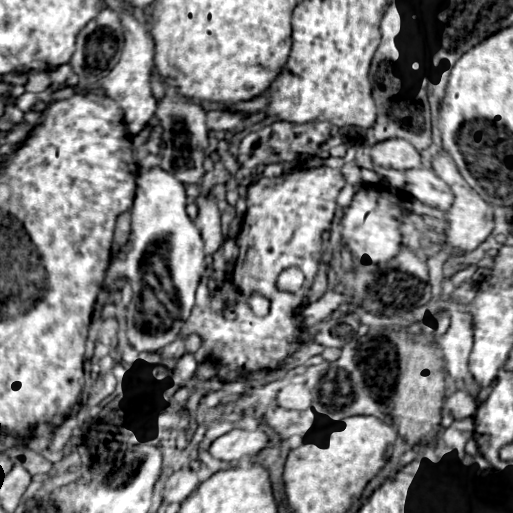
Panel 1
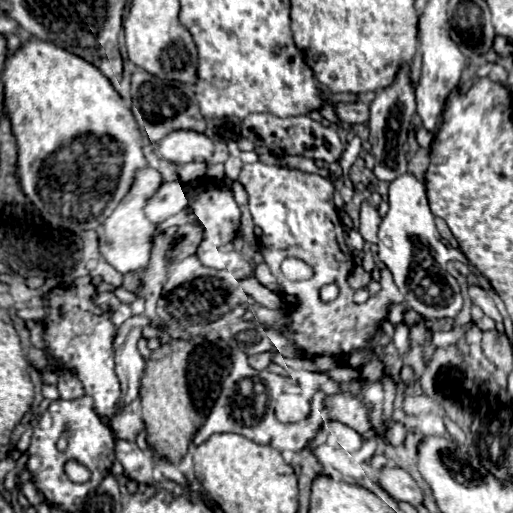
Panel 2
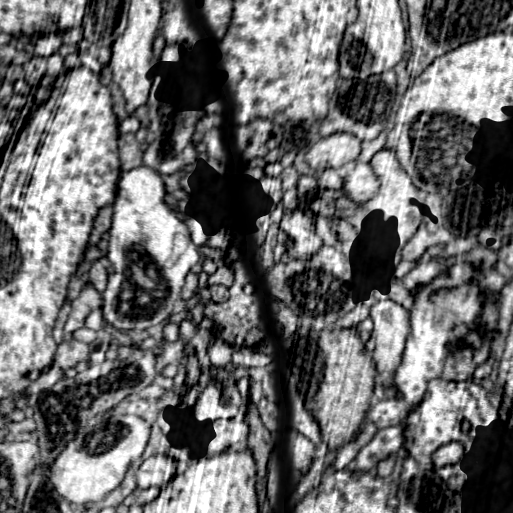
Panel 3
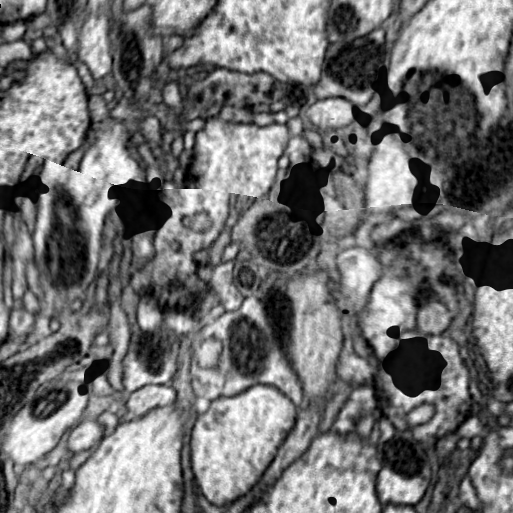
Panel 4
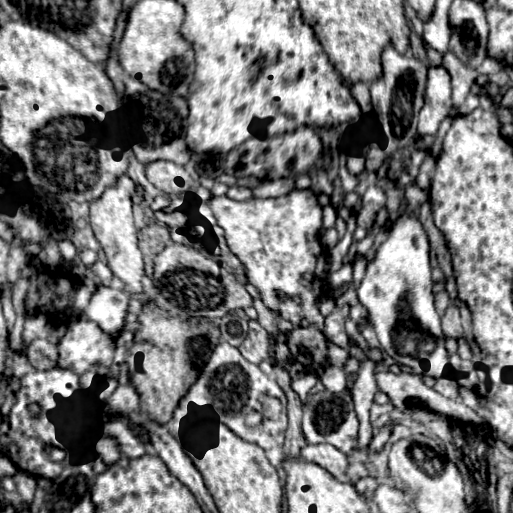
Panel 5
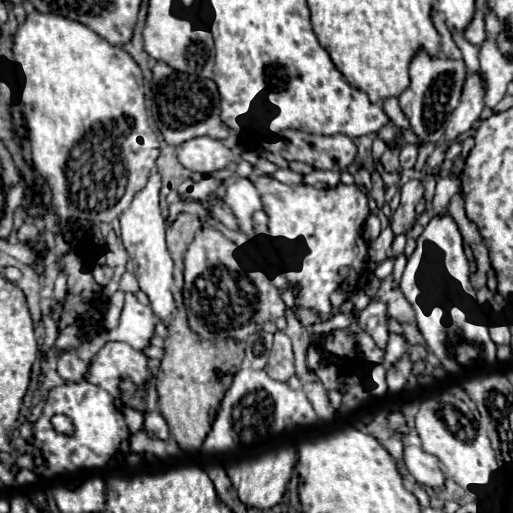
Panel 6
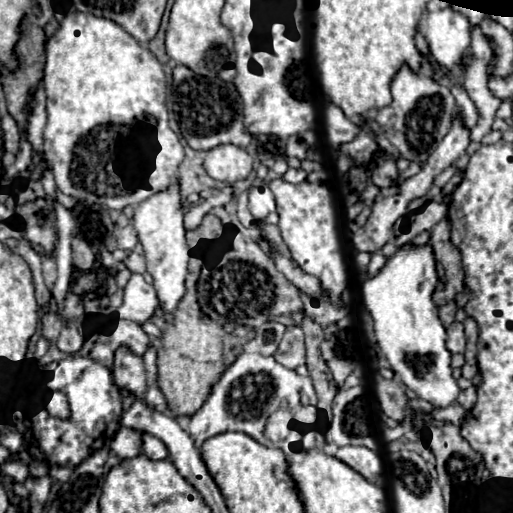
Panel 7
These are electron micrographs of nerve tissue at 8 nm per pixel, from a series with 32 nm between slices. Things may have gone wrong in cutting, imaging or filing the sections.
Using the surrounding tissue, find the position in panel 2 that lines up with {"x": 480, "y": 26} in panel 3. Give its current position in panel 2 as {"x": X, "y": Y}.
{"x": 62, "y": 35}

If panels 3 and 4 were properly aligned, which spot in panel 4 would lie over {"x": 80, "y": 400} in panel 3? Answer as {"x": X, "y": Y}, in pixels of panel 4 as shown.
{"x": 29, "y": 373}

